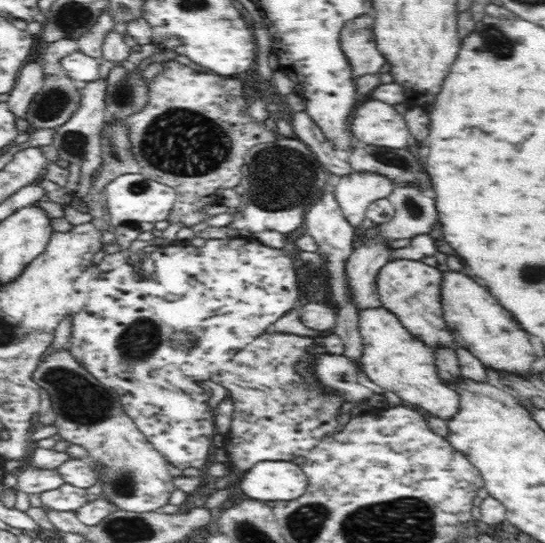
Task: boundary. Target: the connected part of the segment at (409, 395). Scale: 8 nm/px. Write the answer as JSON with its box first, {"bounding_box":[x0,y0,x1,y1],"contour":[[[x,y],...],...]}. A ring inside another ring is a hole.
{"bounding_box":[358,305,460,421],"contour":[[[382,305],[376,308],[363,308],[358,310],[358,314],[358,330],[363,344],[363,355],[359,364],[364,369],[367,377],[386,391],[396,393],[404,402],[423,407],[427,413],[446,421],[451,420],[452,416],[459,411],[460,397],[456,391],[444,384],[443,379],[438,374],[431,347],[411,334],[399,321],[399,318]]]}

